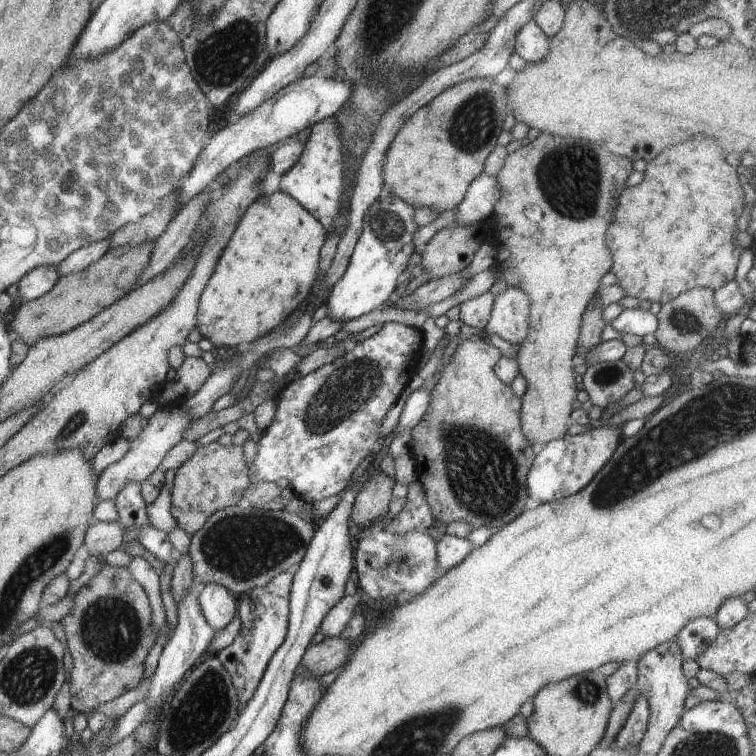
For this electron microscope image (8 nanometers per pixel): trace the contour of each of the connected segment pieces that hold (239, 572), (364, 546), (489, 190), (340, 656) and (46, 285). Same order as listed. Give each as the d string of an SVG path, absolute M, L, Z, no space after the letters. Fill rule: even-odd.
M232 505L212 513L208 520L191 538L189 555L193 564L193 576L200 583L216 583L230 592L248 593L256 587L263 587L292 564L300 564L316 530L316 524L306 515L285 510L273 511L258 507Z
M387 530L372 532L360 538L354 552L356 583L374 600L395 597L404 590L419 595L442 576L438 568L437 552L437 543L430 538L428 532L410 531L402 535L395 535Z
M482 173L467 188L465 197L458 205L454 225L469 225L491 219L495 204L502 198L502 191L495 176Z
M326 637L322 642L311 645L306 649L299 667L303 669L308 675L312 677L321 677L327 672L332 672L336 668L340 668L345 662L353 655L353 651L350 650L352 641L343 639L342 637Z
M40 265L38 268L33 268L18 282L20 304L50 292L58 279L57 265Z

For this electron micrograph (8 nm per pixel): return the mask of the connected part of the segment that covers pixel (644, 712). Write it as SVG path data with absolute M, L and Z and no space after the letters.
M639 694L634 703L633 711L630 712L628 720L618 731L612 746L619 749L638 746L649 725L650 709L648 699Z

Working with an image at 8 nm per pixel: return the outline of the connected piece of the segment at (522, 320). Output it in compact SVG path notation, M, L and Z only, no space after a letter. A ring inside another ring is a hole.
M512 285L495 297L484 333L493 333L512 344L520 345L529 331L530 297L520 287Z

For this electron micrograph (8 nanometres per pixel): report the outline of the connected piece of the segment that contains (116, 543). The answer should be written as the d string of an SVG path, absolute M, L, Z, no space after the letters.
M95 521L87 528L83 544L90 555L105 556L122 548L124 531L120 522Z

